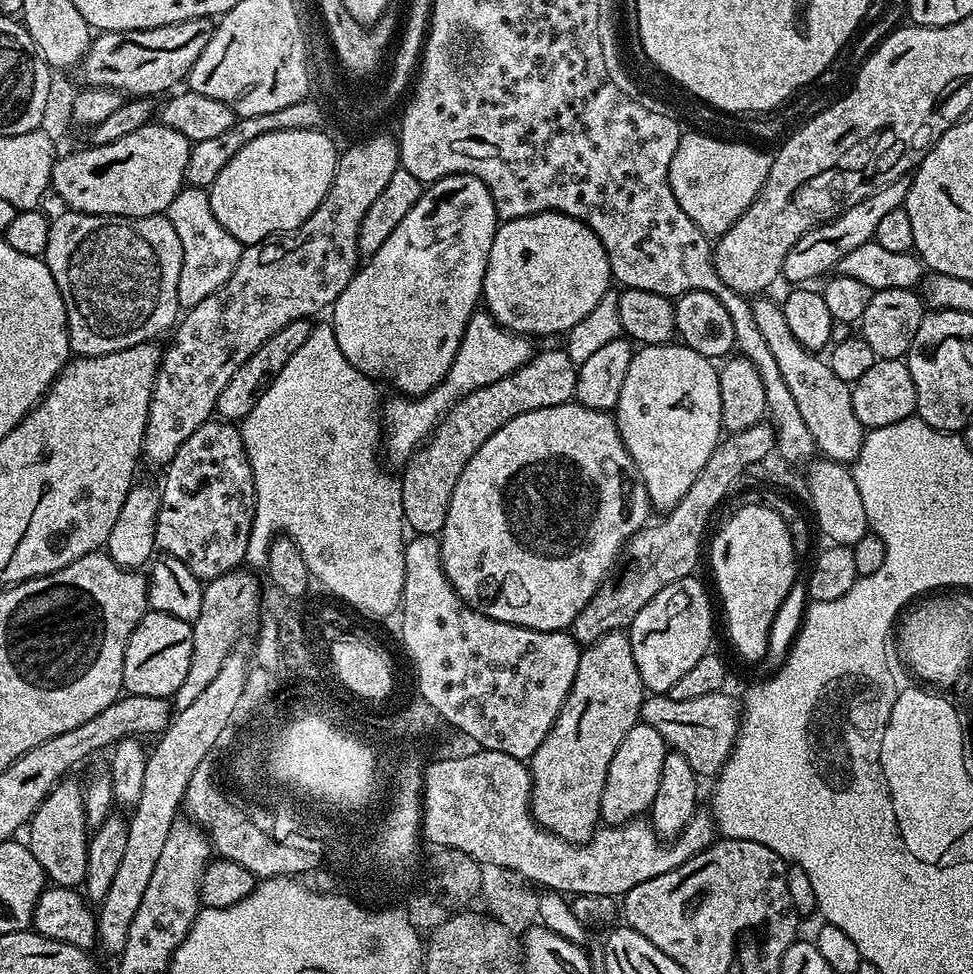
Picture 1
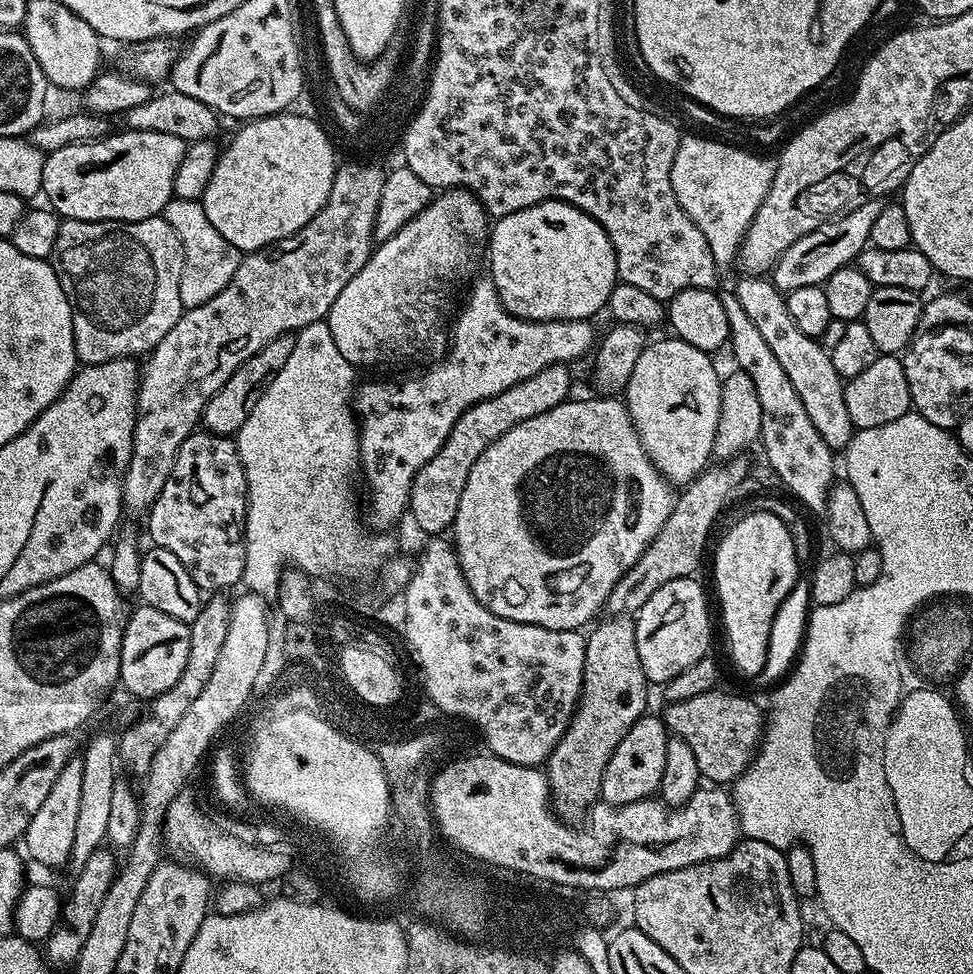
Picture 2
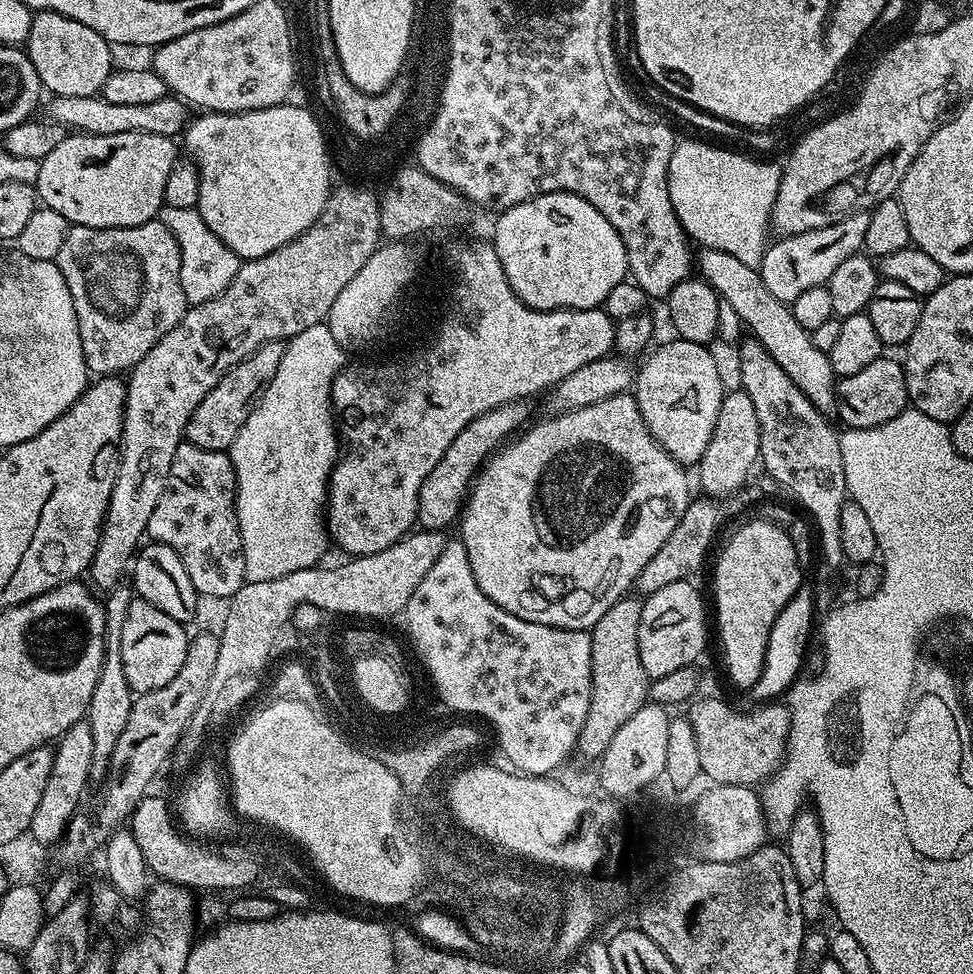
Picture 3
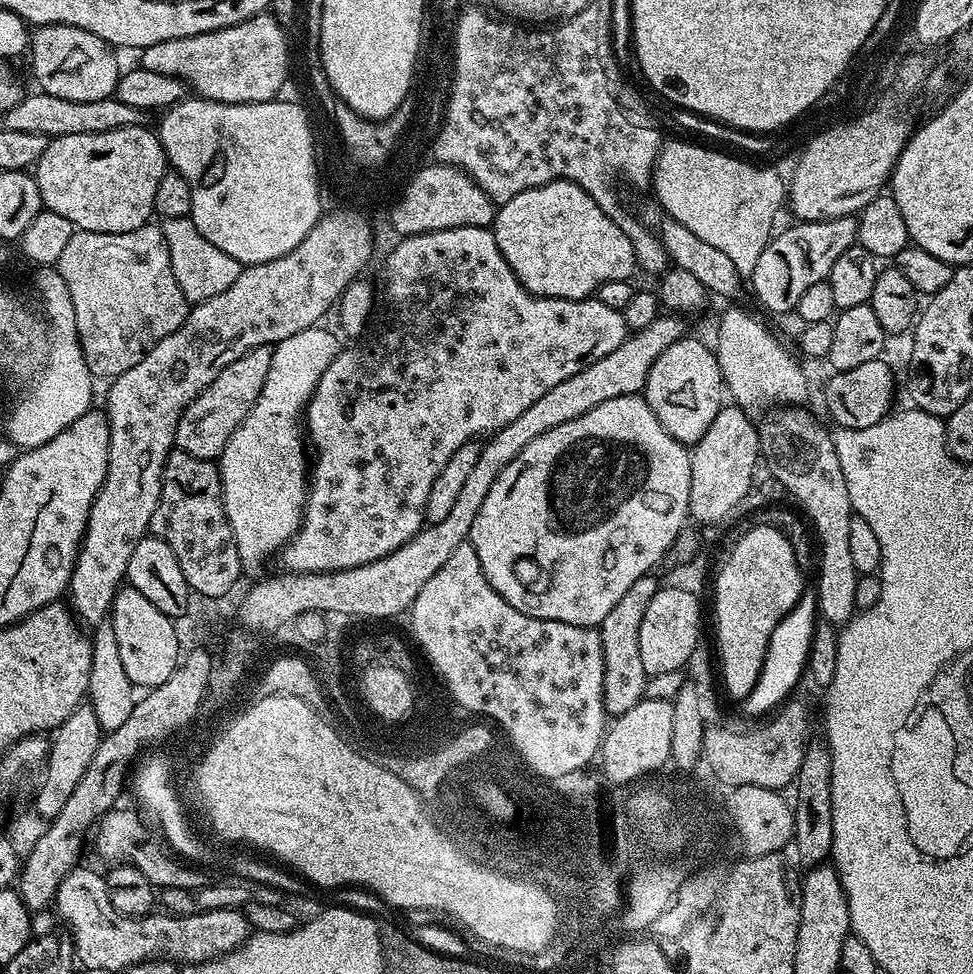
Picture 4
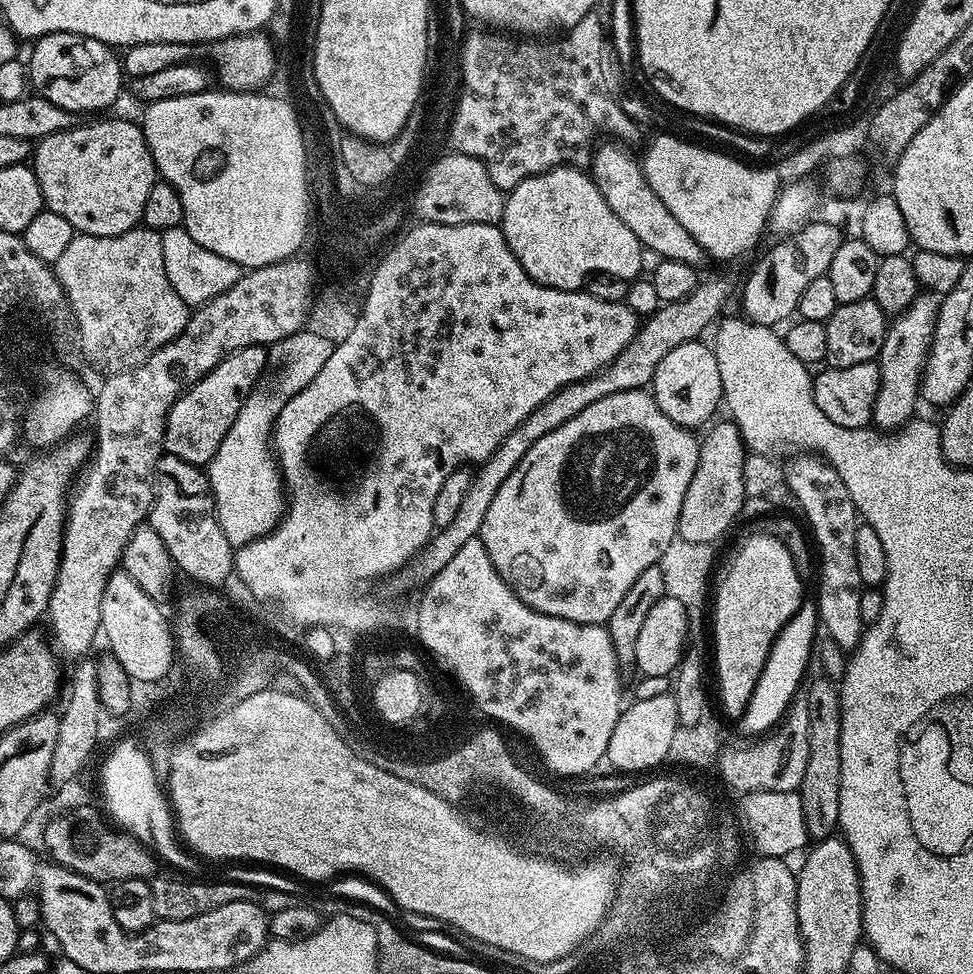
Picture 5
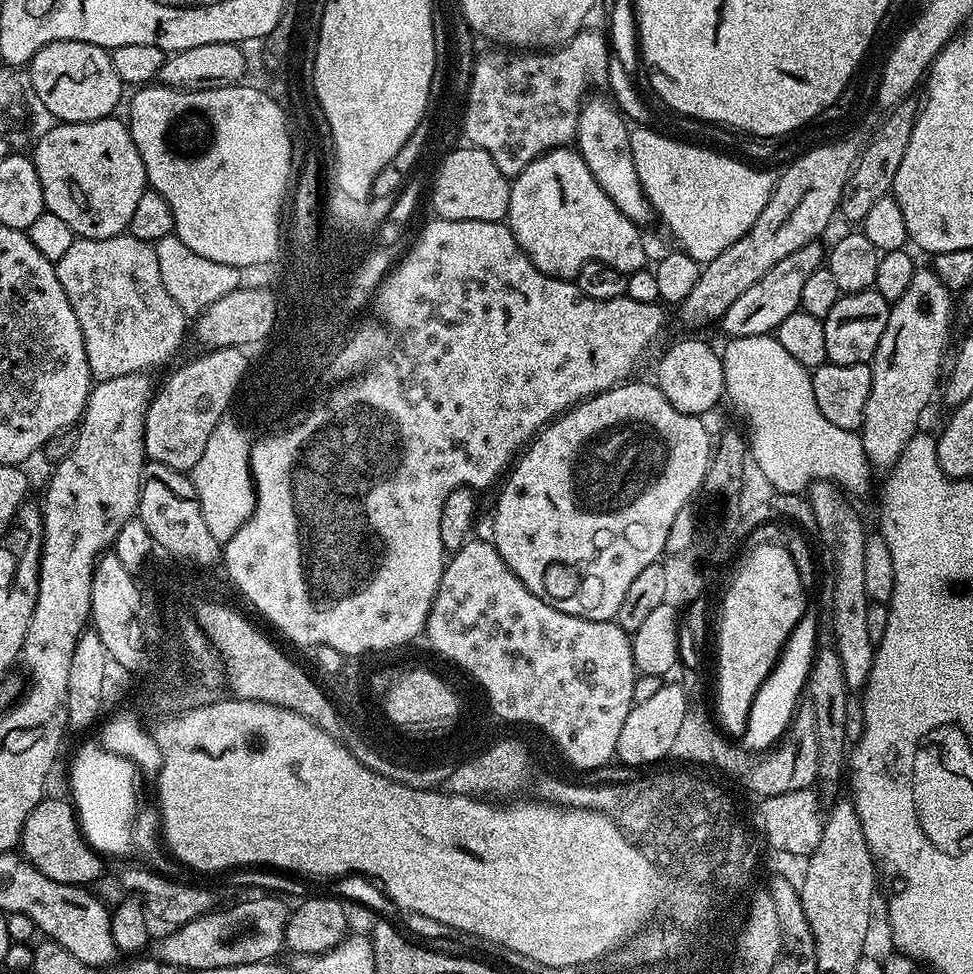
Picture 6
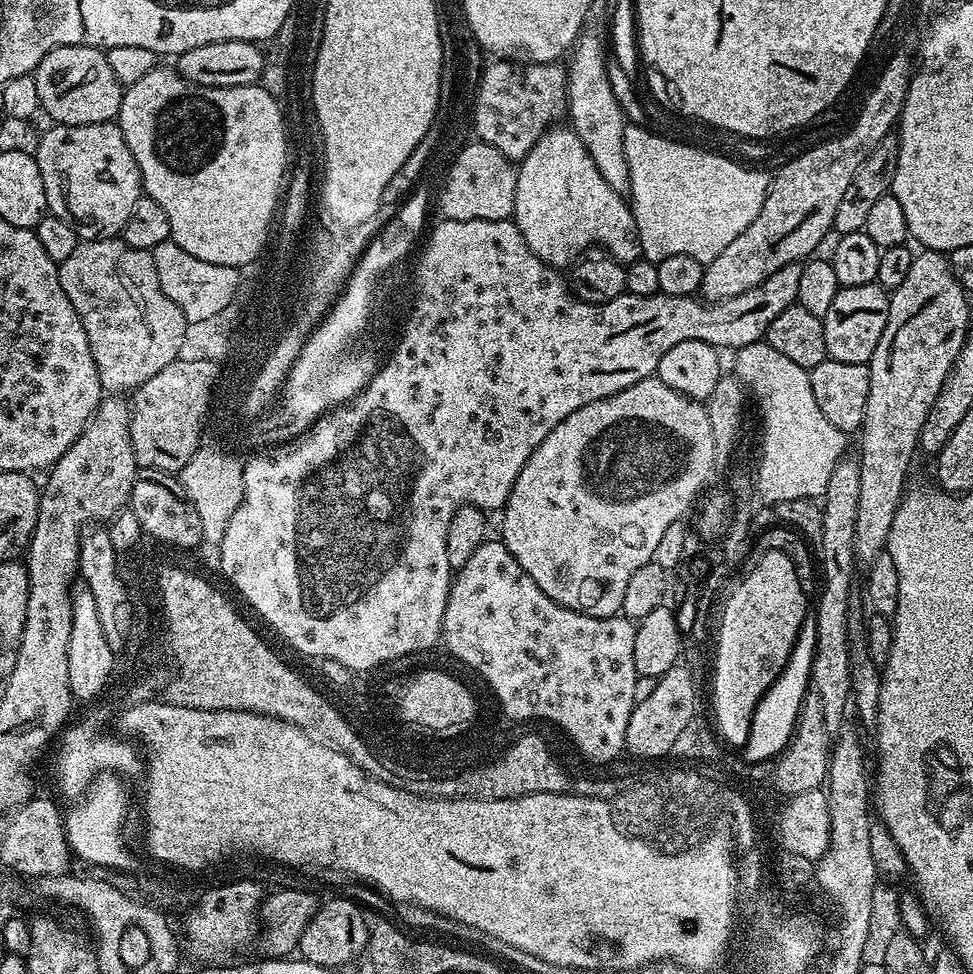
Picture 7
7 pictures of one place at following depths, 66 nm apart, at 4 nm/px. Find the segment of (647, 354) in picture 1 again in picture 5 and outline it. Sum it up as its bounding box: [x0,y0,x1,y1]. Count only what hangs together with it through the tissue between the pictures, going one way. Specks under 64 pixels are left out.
[650,340,724,430]

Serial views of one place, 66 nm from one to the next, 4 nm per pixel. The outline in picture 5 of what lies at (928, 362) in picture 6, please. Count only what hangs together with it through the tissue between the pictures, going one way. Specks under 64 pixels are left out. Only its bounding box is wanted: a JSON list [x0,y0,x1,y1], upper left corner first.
[872,291,941,430]

